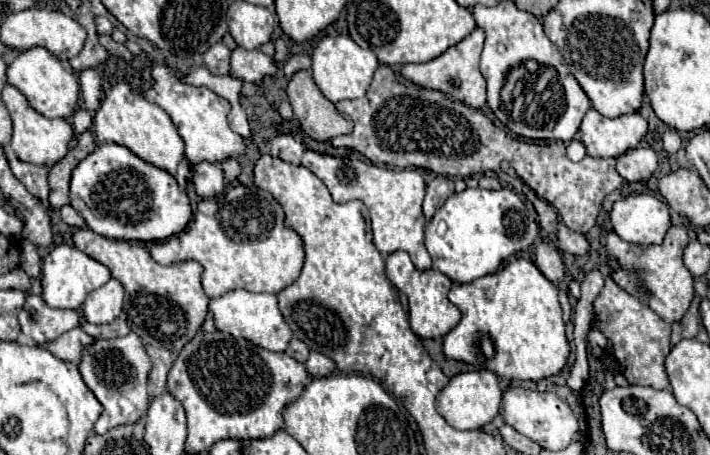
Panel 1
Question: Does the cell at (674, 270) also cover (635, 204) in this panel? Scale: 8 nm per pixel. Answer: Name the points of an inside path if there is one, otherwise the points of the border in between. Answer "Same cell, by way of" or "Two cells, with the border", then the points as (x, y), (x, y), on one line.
Two cells, with the border (609, 229), (614, 230), (614, 233), (620, 239), (628, 243), (661, 245), (671, 226)

